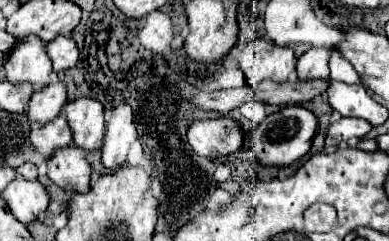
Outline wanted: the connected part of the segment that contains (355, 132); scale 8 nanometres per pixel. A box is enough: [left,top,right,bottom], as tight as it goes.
[325,118,373,150]

